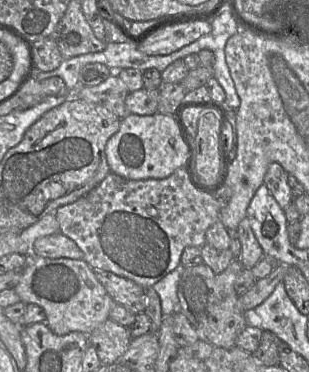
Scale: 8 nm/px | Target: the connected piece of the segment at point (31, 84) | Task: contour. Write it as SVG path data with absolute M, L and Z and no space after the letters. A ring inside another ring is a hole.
M36 73L27 78L16 94L25 103L25 107L33 107L45 98L51 96L68 96L68 89L60 77L50 77L44 80L35 78Z

